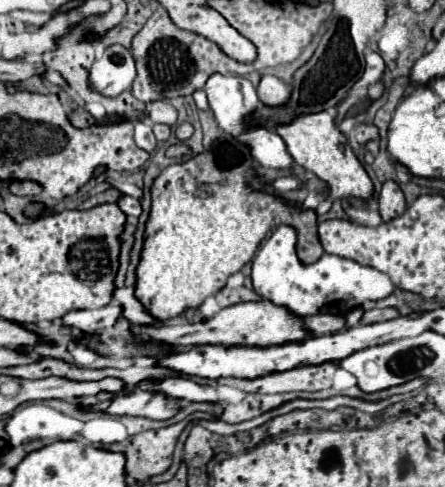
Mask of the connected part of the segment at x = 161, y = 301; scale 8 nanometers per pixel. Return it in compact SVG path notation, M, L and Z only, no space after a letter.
M220 139L216 145L212 145L202 155L192 157L188 163L182 165L170 165L166 167L156 181L152 183L150 197L152 197L152 209L150 217L146 221L144 231L144 247L140 253L140 263L136 267L136 299L144 305L144 309L156 319L156 321L168 321L184 313L184 309L192 305L202 305L202 301L210 295L216 295L228 281L228 277L236 271L240 271L256 253L258 245L266 237L268 229L278 227L282 223L294 225L298 233L298 259L308 265L322 257L322 245L318 241L316 233L316 213L314 211L302 211L286 205L282 199L272 197L268 193L256 193L248 187L254 171L252 171L252 157L248 157L248 149L240 145L236 139Z

